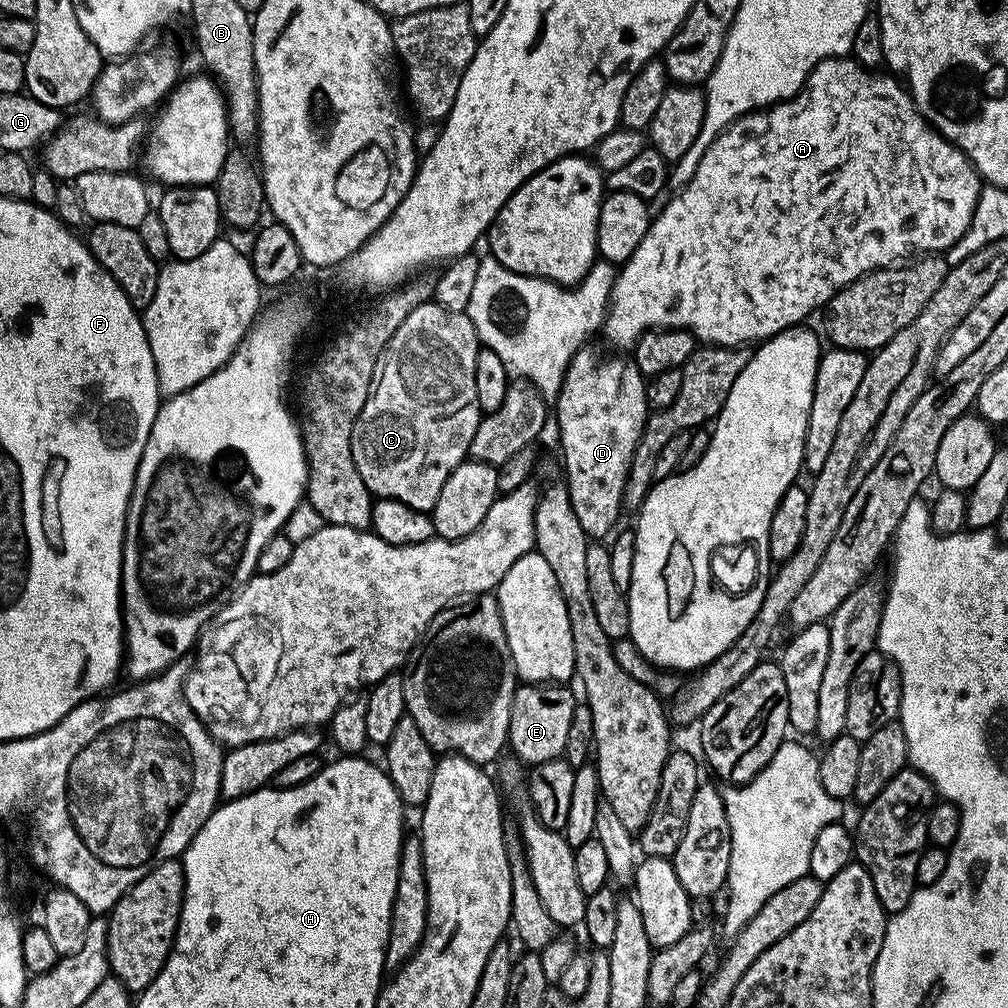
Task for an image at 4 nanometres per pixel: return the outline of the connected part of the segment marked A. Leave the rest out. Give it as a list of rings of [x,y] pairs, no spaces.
[[[855,58],[823,60],[791,100],[740,116],[709,146],[706,154],[702,154],[702,162],[698,162],[698,170],[694,170],[694,178],[677,191],[680,193],[657,216],[655,213],[651,217],[642,242],[638,242],[638,250],[634,250],[632,257],[616,273],[602,329],[602,336],[616,347],[613,349],[631,349],[643,332],[662,328],[682,328],[691,332],[697,341],[722,348],[738,348],[747,345],[747,340],[763,342],[807,321],[804,319],[815,308],[823,309],[840,289],[859,280],[867,272],[875,272],[878,268],[886,268],[921,254],[947,253],[948,248],[966,234],[982,187],[980,173],[961,148],[954,147],[924,119],[907,87],[895,75],[876,75],[880,74],[874,74],[873,69],[865,68]]]

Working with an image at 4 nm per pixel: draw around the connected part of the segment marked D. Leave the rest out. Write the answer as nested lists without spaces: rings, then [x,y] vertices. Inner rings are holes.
[[[585,346],[580,351],[574,354],[574,358],[570,362],[570,366],[566,370],[564,375],[564,384],[560,388],[560,394],[554,401],[554,424],[560,427],[560,448],[564,451],[564,476],[568,486],[568,493],[570,494],[570,506],[574,506],[574,515],[578,517],[578,522],[582,526],[582,530],[590,538],[608,538],[613,535],[616,523],[620,520],[620,512],[624,508],[624,487],[626,486],[626,478],[628,477],[628,471],[630,470],[630,462],[634,458],[634,450],[638,446],[638,438],[642,434],[644,429],[644,423],[648,421],[650,415],[650,409],[646,402],[646,390],[644,385],[646,383],[646,377],[641,374],[636,365],[635,359],[628,358],[623,360],[623,355],[612,354],[609,360],[600,360],[600,356],[596,352],[591,352],[591,347]]]

